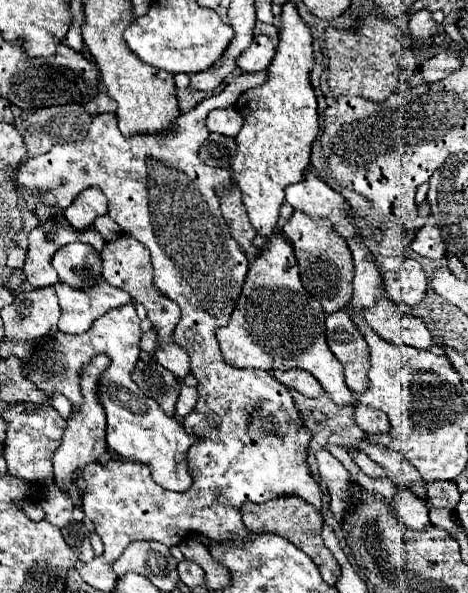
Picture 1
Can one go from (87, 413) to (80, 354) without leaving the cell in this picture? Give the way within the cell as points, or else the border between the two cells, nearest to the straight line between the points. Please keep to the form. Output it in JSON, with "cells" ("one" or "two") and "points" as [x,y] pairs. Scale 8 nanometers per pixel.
{"cells":"two","points":[[73,409],[79,408],[83,402],[79,381],[81,371],[95,355],[107,354],[108,356]]}

